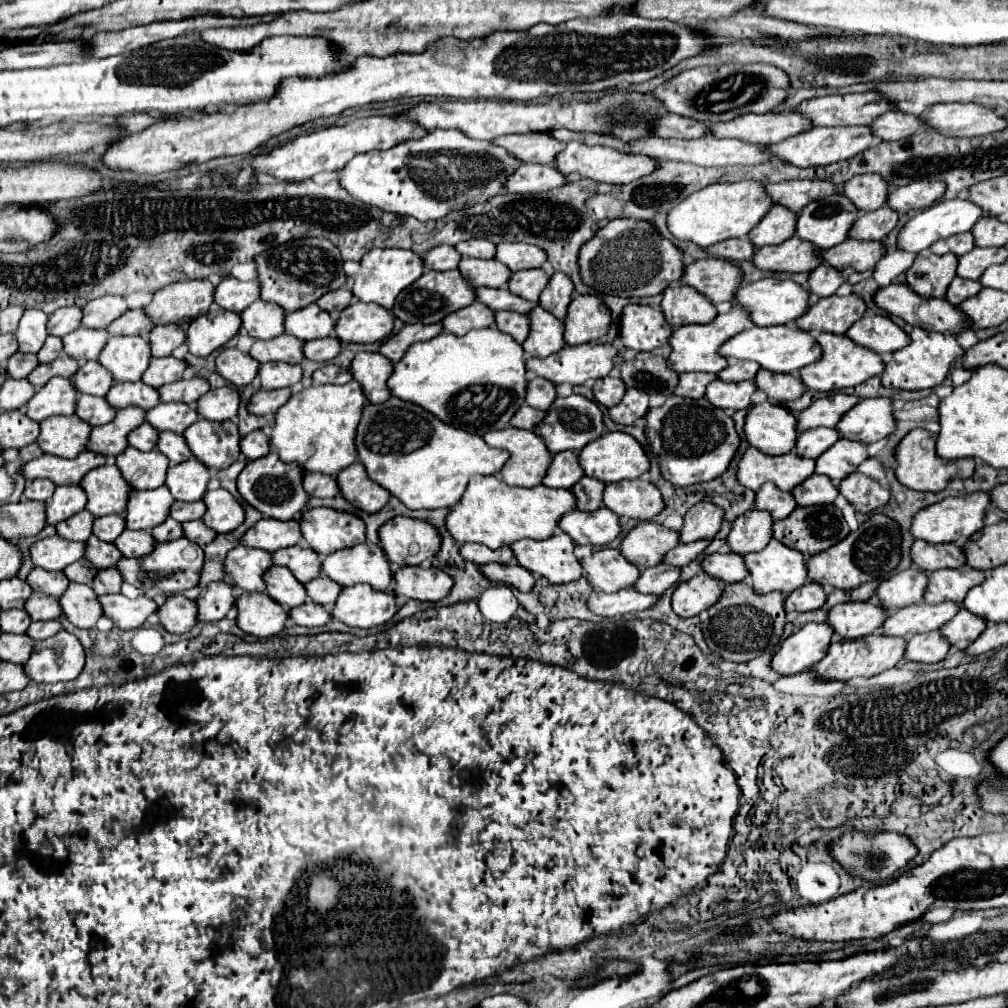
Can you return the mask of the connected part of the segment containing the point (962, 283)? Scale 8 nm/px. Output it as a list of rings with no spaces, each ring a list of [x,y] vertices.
[[[955,277],[953,283],[947,289],[945,299],[953,305],[961,305],[965,299],[977,295],[981,289],[983,289],[983,285],[979,281],[969,281],[969,279],[963,279],[963,277]]]

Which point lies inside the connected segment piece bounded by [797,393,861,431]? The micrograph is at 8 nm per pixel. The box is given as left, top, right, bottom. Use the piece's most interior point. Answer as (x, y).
(827, 412)

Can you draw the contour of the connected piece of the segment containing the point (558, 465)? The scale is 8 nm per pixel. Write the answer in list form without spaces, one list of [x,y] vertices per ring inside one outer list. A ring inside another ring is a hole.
[[[561,451],[553,459],[553,467],[549,467],[547,477],[543,479],[543,485],[547,487],[563,487],[571,489],[573,483],[577,483],[585,473],[579,465],[579,455],[575,451]]]

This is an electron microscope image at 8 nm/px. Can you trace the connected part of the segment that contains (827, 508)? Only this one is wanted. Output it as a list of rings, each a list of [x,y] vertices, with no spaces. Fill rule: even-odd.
[[[811,505],[811,507],[797,507],[787,519],[773,523],[773,537],[785,543],[787,547],[793,547],[801,551],[803,555],[815,555],[819,551],[825,551],[847,537],[849,525],[845,523],[841,509],[837,505]]]

